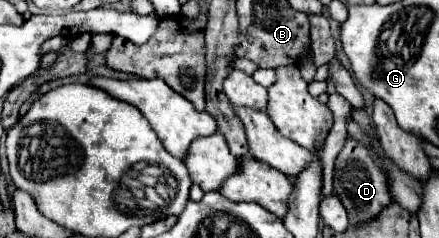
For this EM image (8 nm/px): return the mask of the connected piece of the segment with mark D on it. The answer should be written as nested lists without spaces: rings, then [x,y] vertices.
[[[347,138],[343,150],[335,160],[335,194],[341,198],[343,206],[349,212],[349,222],[369,222],[383,206],[391,202],[391,194],[387,190],[387,176],[371,158],[371,152],[365,144]]]

